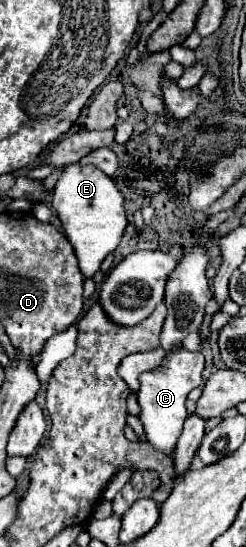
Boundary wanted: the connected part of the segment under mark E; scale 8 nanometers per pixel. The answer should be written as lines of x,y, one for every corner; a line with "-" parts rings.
80,164
64,166
64,172
52,190
52,206
58,212
58,218
62,220
64,232
70,244
74,246
80,270
86,278
98,272
102,260
112,250
116,250
116,246
122,240
126,228
122,202
124,198
118,192
114,180
102,174
102,170
94,166
80,166

